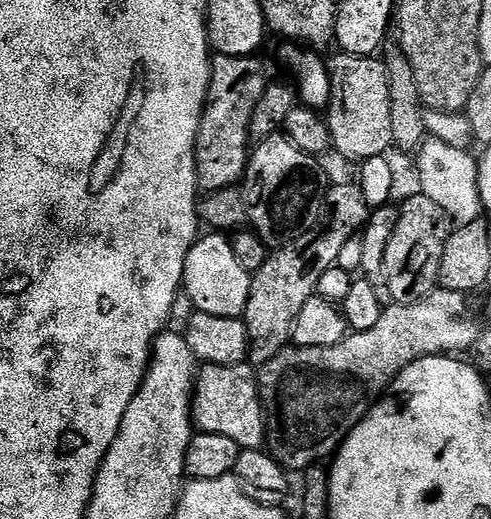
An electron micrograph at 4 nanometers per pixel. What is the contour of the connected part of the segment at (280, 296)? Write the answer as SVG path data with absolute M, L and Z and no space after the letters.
M358 184L335 185L332 189L330 186L323 195L322 217L314 227L287 245L278 246L267 256L265 267L251 278L249 299L241 318L247 324L250 364L258 367L269 363L269 359L292 344L293 327L297 315L301 315L301 307L316 296L315 288L321 283L321 275L338 266L341 247L345 247L345 243L349 243L368 221L369 206Z

